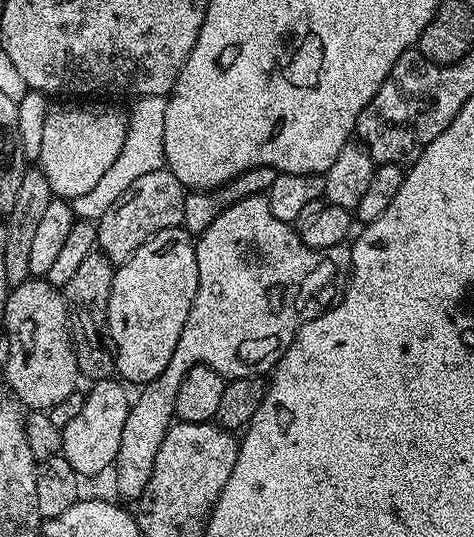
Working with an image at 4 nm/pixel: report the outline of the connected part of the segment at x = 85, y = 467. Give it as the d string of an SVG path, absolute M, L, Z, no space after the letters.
M116 377L94 381L90 386L93 387L89 395L84 395L79 412L75 412L71 421L61 427L60 455L71 464L71 468L75 468L78 476L101 474L116 463L119 443L123 440L123 424L127 424L131 405L131 394L124 390L126 387Z

